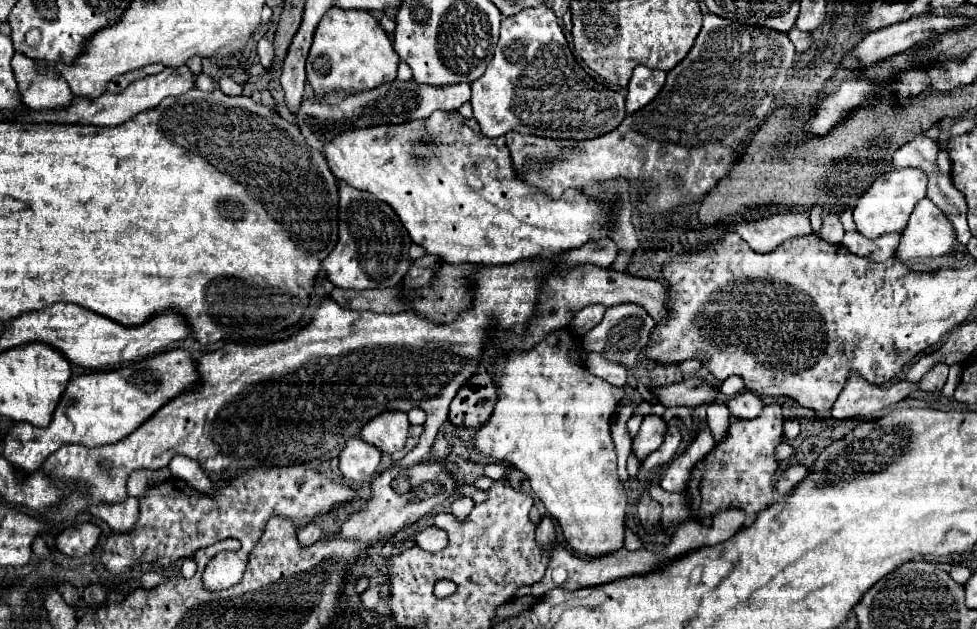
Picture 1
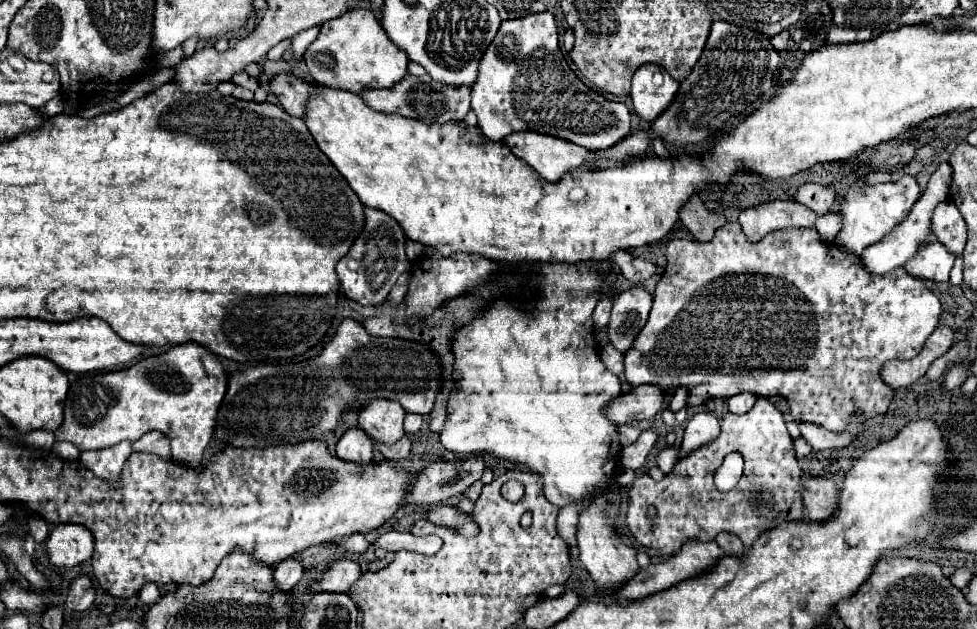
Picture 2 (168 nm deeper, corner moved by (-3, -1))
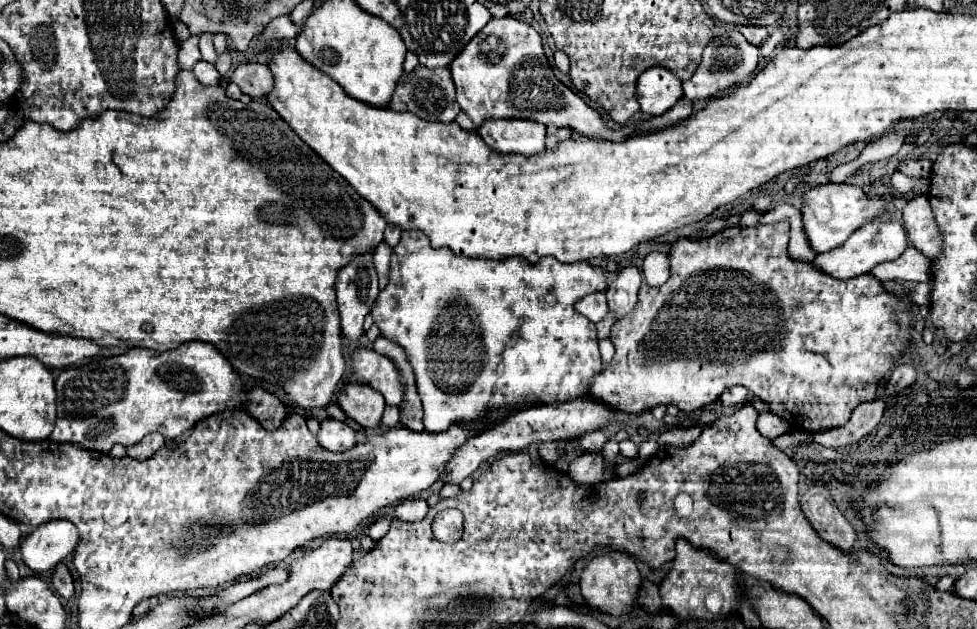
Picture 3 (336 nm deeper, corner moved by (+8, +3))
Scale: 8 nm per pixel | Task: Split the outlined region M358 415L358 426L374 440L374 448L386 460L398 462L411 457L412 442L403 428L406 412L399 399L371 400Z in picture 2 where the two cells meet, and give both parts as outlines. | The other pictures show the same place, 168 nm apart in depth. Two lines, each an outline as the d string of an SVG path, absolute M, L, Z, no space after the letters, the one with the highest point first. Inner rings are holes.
M371 400L358 410L358 426L380 444L391 445L406 436L404 417L406 412L396 400Z
M406 435L391 445L380 444L380 442L374 440L374 448L376 448L386 460L392 462L398 462L404 460L405 458L409 458L411 453L411 440L410 436Z

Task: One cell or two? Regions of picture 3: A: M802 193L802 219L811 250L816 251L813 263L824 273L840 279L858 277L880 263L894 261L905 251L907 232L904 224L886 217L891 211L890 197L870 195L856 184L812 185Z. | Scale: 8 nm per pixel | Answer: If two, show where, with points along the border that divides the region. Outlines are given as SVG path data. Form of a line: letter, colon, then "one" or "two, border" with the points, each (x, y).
A: two, border (885, 217), (882, 216), (866, 222), (840, 246), (817, 254)

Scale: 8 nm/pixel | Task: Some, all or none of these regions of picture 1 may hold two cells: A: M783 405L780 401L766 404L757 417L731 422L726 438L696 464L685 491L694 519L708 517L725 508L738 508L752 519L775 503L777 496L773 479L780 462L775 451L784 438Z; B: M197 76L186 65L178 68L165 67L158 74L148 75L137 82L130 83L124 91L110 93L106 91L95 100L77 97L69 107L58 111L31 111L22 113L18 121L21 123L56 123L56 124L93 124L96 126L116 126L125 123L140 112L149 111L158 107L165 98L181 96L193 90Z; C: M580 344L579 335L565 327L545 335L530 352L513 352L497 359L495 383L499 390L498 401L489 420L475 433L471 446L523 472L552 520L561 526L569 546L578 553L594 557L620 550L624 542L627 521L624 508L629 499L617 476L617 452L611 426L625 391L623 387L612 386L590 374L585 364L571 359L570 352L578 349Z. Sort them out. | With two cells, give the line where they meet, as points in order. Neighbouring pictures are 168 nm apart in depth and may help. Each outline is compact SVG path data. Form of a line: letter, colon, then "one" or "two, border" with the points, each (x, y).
A: one
B: one
C: one

